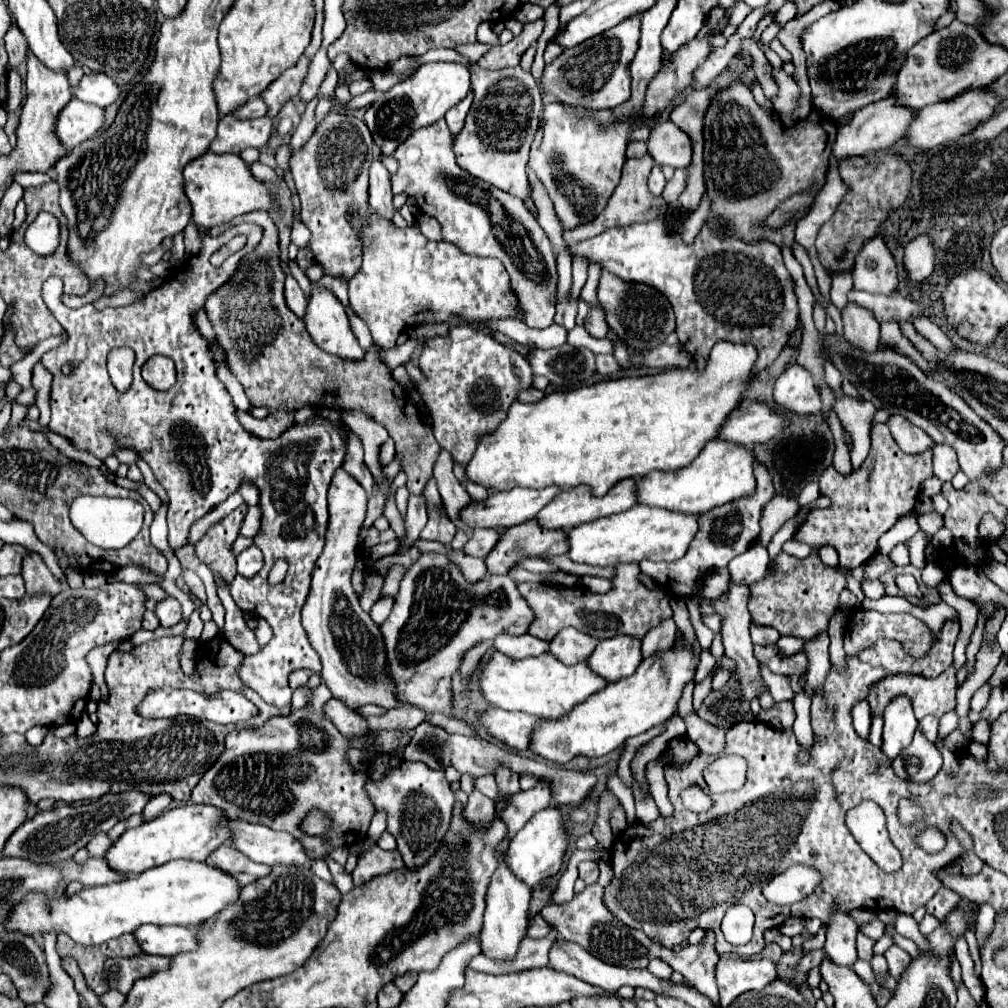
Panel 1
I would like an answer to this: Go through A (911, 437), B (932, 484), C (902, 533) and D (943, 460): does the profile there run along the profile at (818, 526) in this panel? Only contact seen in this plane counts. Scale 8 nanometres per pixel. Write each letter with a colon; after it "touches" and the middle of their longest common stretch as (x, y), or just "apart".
A: touches (900, 447)
B: touches (923, 481)
C: touches (890, 528)
D: touches (932, 461)

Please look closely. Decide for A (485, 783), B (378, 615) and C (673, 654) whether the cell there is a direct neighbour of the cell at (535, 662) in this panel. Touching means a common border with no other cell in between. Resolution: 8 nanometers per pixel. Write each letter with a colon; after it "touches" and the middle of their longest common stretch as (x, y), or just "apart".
A: apart
B: apart
C: touches (575, 704)

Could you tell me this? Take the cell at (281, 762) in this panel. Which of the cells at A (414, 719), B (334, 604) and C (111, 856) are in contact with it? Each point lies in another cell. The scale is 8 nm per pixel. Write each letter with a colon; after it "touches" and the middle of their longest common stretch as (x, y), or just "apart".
A: touches (390, 729)
B: touches (327, 686)
C: touches (210, 806)

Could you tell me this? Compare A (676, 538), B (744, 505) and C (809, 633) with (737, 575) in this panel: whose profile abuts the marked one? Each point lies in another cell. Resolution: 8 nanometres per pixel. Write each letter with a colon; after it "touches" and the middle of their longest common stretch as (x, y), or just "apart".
A: apart
B: touches (741, 553)
C: touches (762, 575)

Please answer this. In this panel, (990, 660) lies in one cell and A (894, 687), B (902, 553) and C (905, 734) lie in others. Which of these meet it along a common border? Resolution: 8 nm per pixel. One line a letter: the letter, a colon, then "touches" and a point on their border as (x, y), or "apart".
A: touches (956, 697)
B: apart
C: apart

